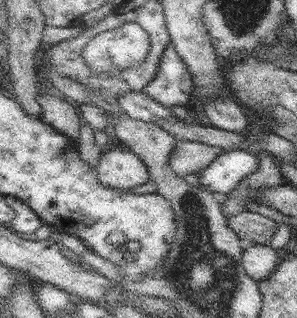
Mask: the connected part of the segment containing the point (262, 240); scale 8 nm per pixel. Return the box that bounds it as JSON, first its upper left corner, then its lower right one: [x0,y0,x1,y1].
[230,211,279,244]

